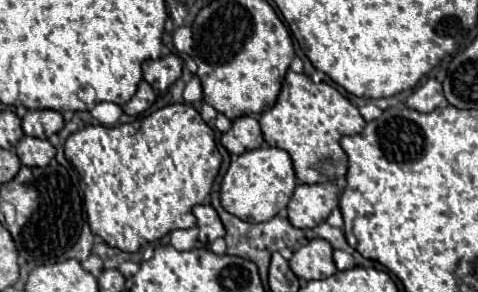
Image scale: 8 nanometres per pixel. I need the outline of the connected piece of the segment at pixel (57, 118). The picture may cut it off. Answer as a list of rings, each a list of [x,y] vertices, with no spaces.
[[[29,110],[23,118],[23,132],[33,138],[49,138],[65,126],[65,120],[55,110]]]

